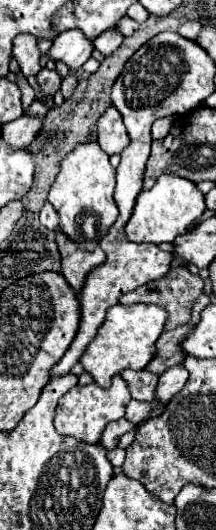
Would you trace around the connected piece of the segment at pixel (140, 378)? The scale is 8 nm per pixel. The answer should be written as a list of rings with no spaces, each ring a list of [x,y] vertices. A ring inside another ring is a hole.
[[[146,369],[144,371],[124,371],[120,375],[126,379],[130,393],[136,401],[154,401],[156,399],[158,375],[148,373]]]

